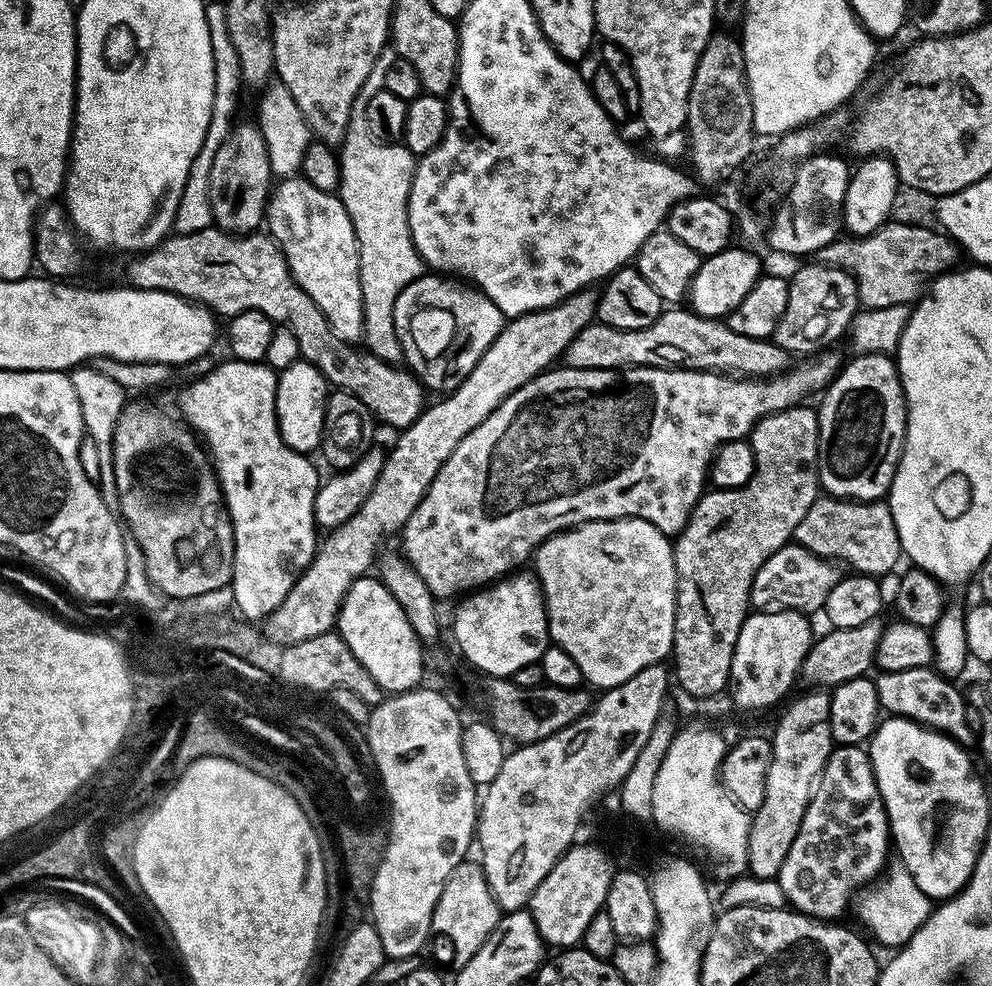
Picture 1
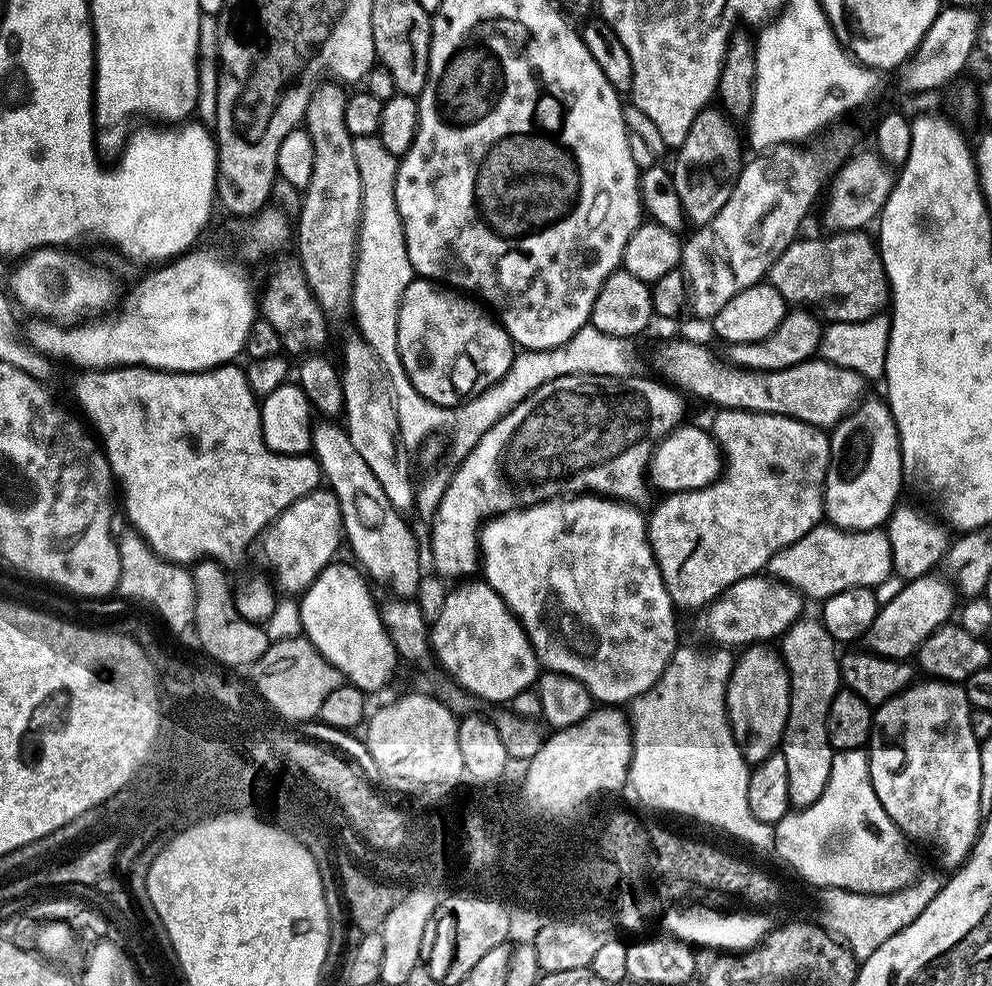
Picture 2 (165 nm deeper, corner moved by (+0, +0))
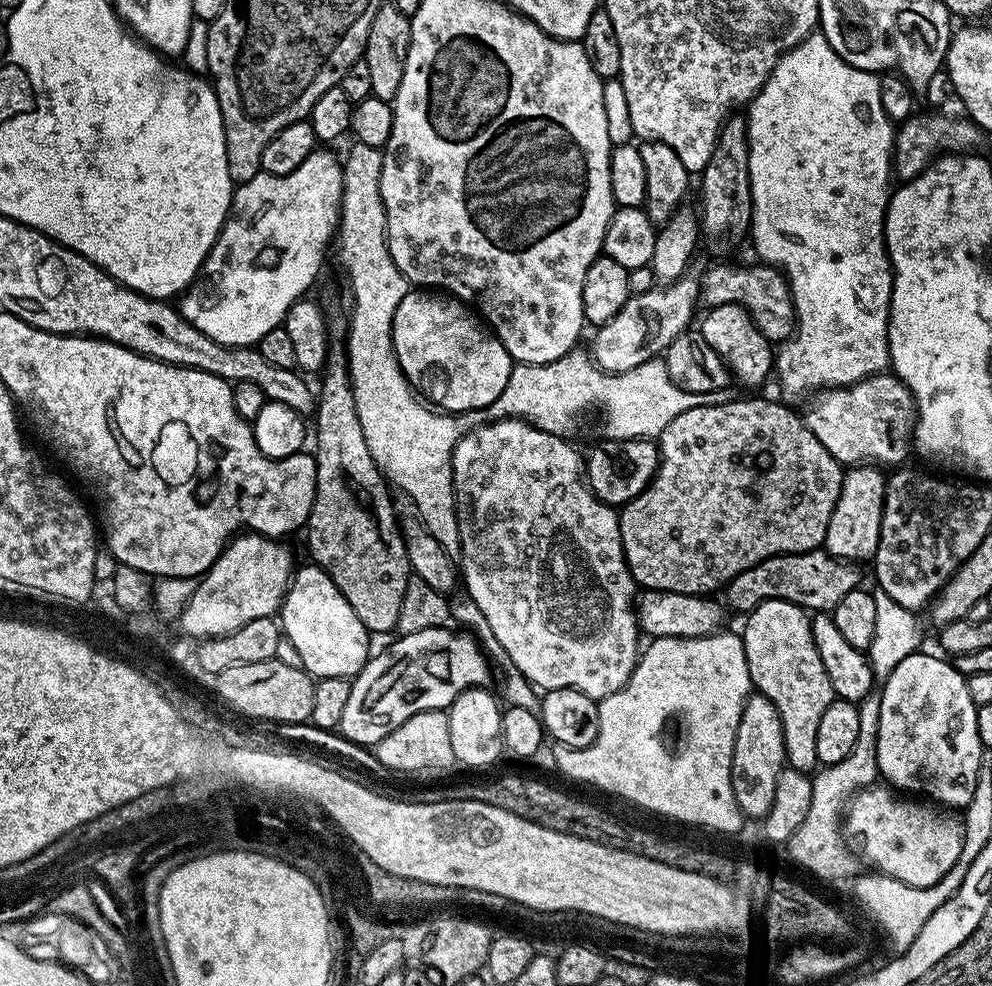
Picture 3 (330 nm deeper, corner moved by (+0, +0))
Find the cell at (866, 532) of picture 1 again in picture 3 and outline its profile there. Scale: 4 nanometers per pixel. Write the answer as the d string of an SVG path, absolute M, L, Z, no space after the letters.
M823 550L771 556L734 577L723 589L723 603L741 614L754 611L763 600L794 602L805 610L831 610L846 594L861 587L860 572L856 568L859 567L855 563L839 560Z

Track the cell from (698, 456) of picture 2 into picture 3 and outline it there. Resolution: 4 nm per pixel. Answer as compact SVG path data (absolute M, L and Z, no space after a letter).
M651 439L646 440L609 440L600 441L589 450L582 464L582 472L592 493L603 504L623 506L628 504L648 483L656 477L660 466L660 449Z

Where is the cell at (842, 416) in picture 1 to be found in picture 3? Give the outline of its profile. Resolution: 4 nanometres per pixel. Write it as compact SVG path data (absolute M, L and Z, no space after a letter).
M870 464L852 466L845 471L842 482L842 494L838 494L838 502L834 506L834 514L830 514L830 526L826 526L826 538L823 551L837 556L839 560L849 562L871 561L879 546L879 528L882 526L884 487L886 476L879 467Z

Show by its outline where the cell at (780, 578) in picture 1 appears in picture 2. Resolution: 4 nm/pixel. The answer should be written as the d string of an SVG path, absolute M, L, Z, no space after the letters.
M767 574L747 576L730 586L716 600L711 600L703 609L700 628L716 646L751 646L761 642L772 642L784 635L784 631L805 615L805 597L781 580L773 580Z

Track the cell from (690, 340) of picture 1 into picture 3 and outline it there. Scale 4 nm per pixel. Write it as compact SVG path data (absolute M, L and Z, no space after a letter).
M891 371L877 372L857 384L825 387L807 404L808 409L802 412L804 423L841 466L900 466L905 463L908 452L910 456L916 426L916 400Z

